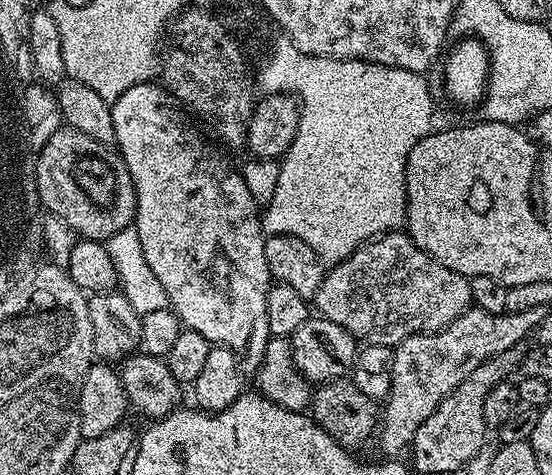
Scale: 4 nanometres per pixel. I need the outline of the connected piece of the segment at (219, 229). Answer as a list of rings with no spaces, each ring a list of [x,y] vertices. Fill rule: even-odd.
[[[150,82],[131,86],[131,90],[124,92],[118,100],[112,101],[111,107],[115,122],[115,138],[117,139],[115,148],[121,153],[137,191],[135,227],[138,230],[139,242],[142,243],[143,255],[153,275],[159,278],[160,285],[166,291],[169,299],[168,307],[176,312],[182,325],[188,331],[203,334],[203,338],[207,338],[210,345],[231,348],[238,354],[244,353],[243,350],[248,344],[254,344],[257,350],[264,349],[265,343],[271,339],[269,323],[267,322],[267,294],[271,283],[267,254],[265,253],[267,236],[261,226],[262,213],[259,211],[259,205],[253,201],[247,190],[247,182],[243,182],[240,171],[235,167],[235,164],[233,168],[232,162],[224,156],[226,153],[220,147],[217,147],[218,149],[212,148],[203,137],[197,136],[195,129],[189,128],[187,121],[181,120],[182,109],[178,107],[174,97],[160,83]]]

